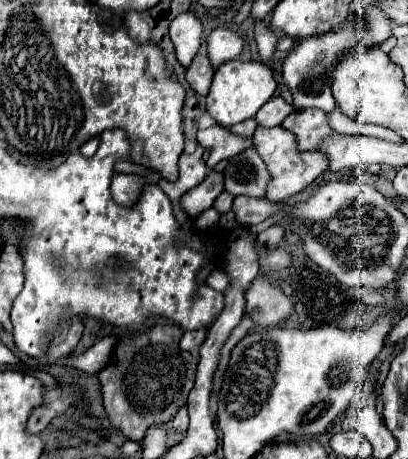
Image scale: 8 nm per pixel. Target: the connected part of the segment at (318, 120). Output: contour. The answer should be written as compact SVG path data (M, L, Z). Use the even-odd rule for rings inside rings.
M322 109L294 111L282 121L282 127L296 135L298 151L318 151L320 143L334 133L328 123L328 113Z

